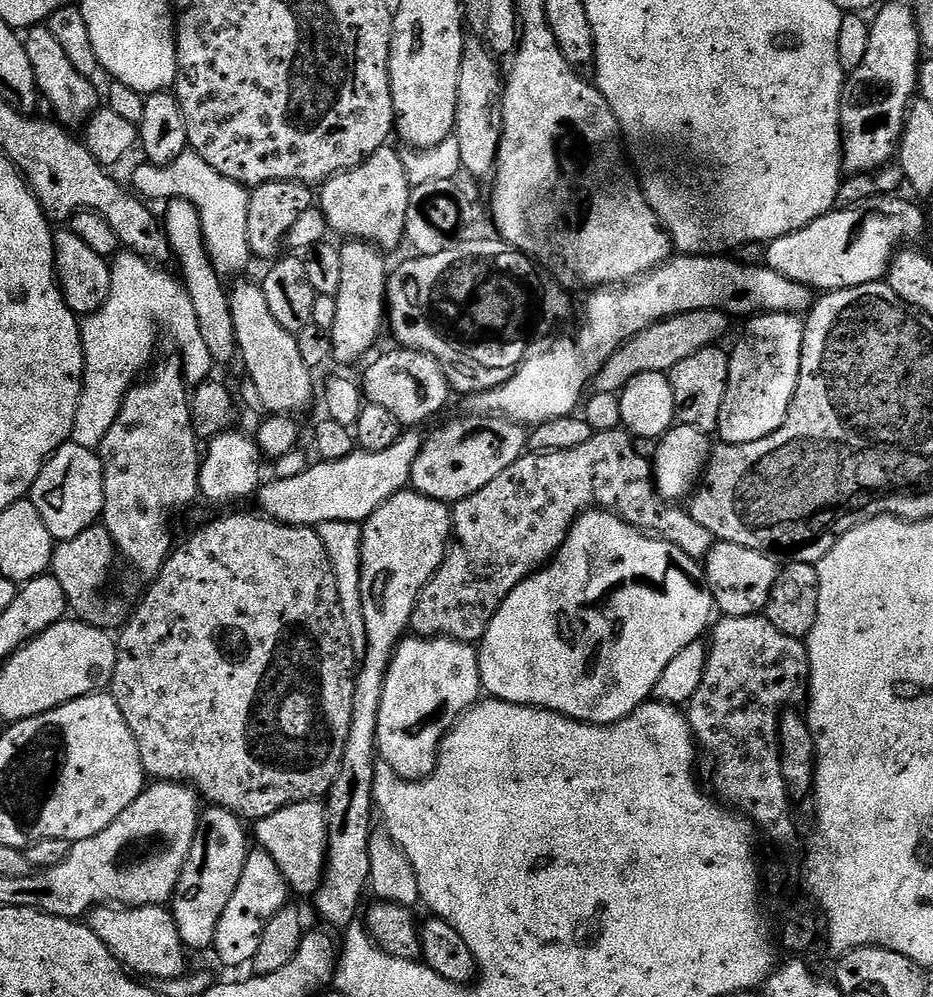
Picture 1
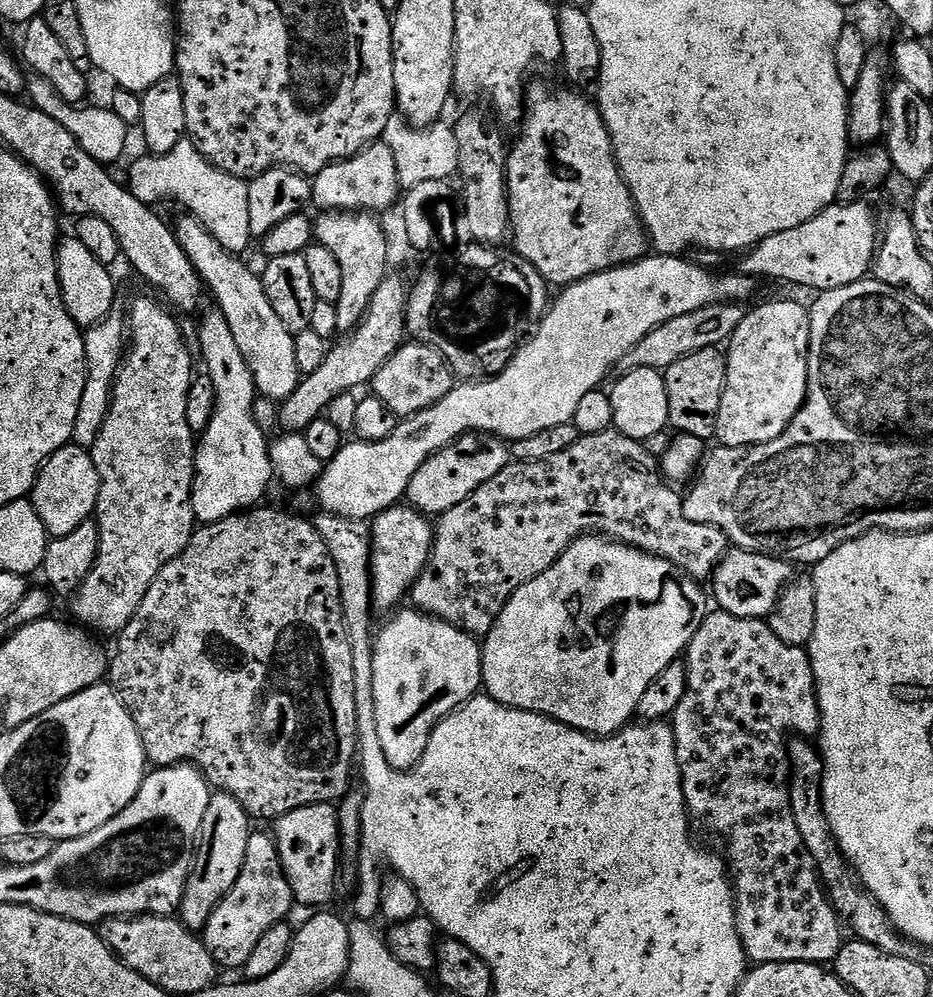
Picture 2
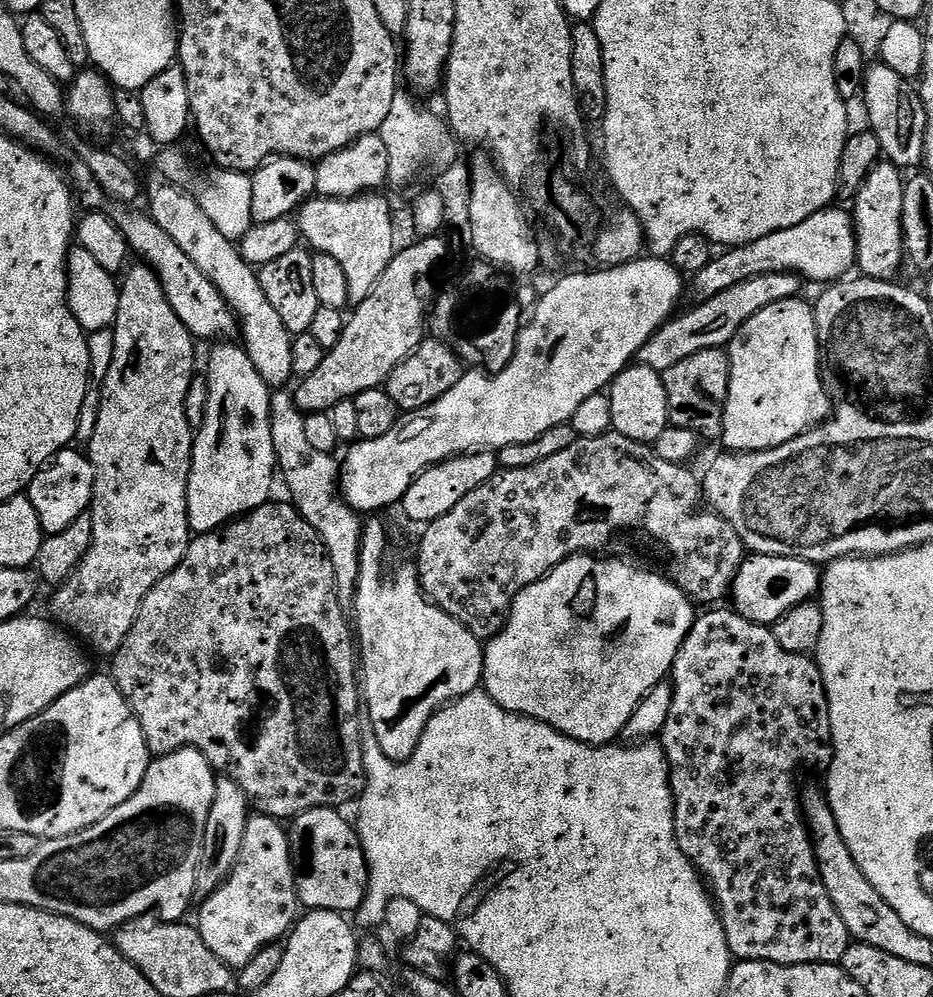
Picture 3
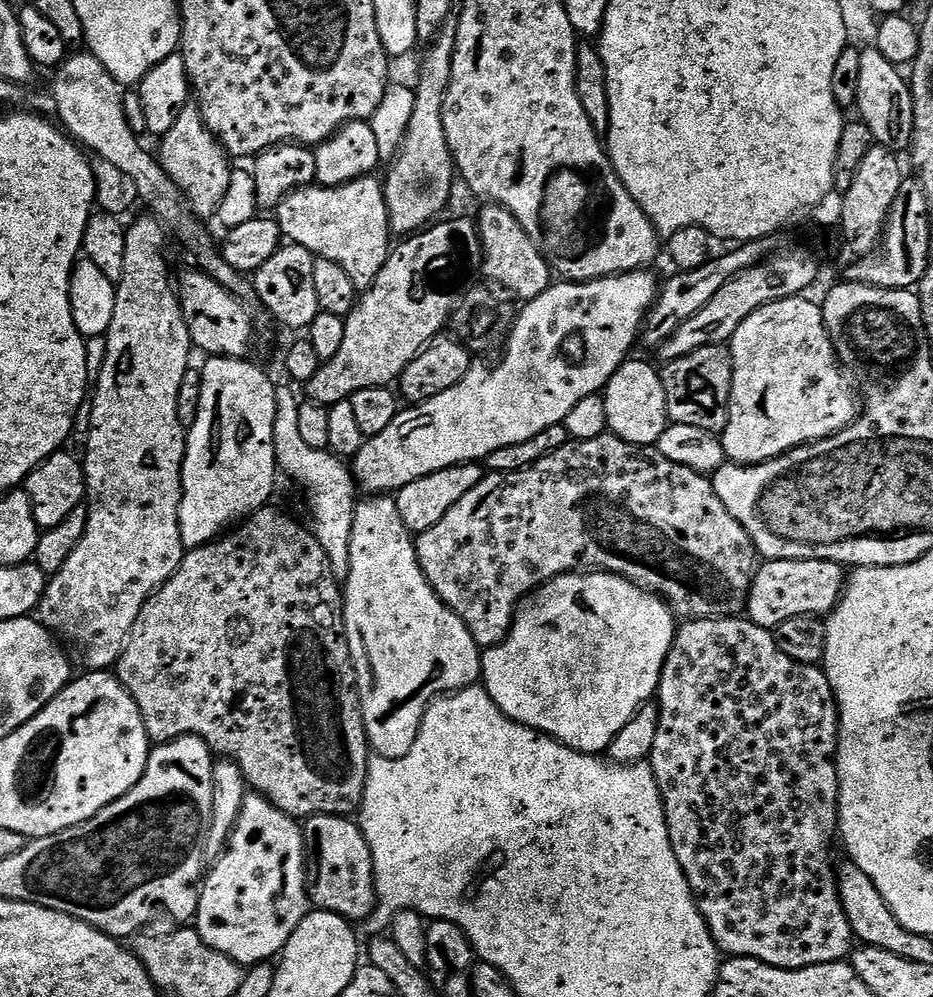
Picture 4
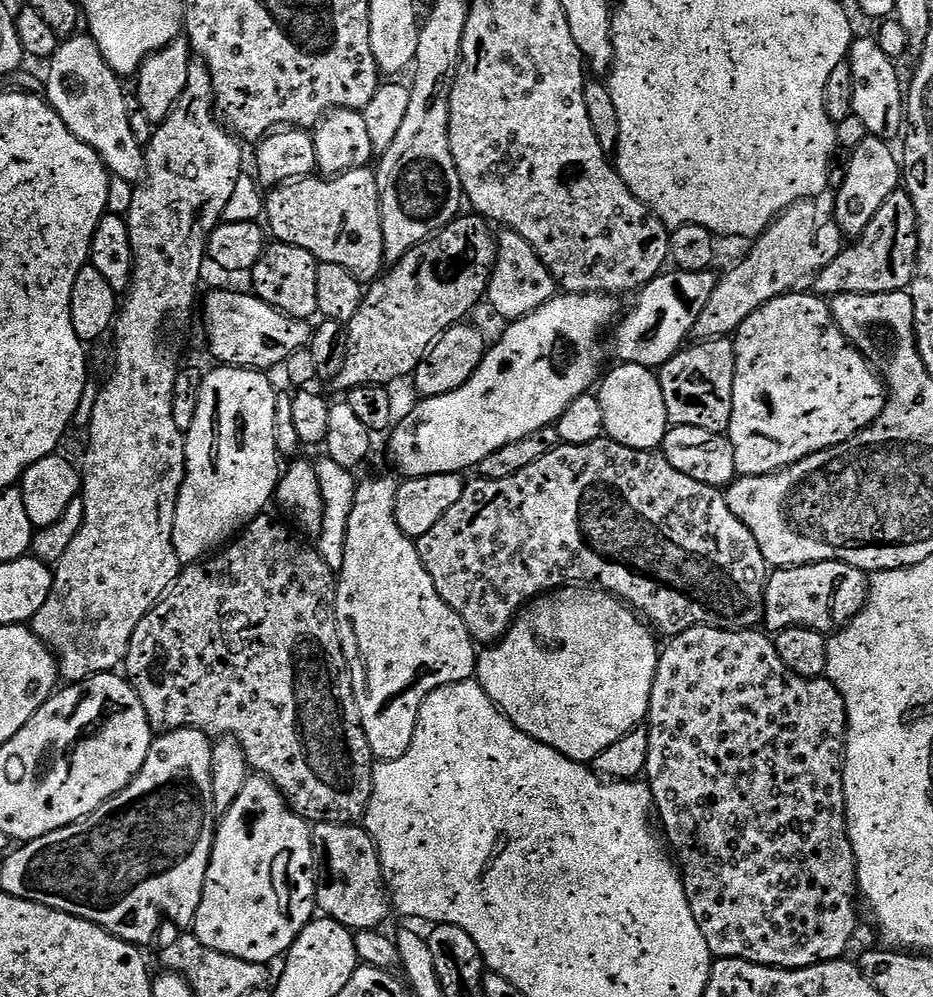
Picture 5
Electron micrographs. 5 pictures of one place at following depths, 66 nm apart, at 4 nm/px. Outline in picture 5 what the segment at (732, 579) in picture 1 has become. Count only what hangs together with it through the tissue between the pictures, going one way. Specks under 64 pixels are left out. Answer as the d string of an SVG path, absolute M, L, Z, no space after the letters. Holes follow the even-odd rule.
M837 560L803 564L797 568L777 568L768 577L764 591L764 618L767 631L775 634L787 628L809 628L828 634L833 631L832 611L836 608L836 591L840 588L841 621L856 617L868 601L869 573Z

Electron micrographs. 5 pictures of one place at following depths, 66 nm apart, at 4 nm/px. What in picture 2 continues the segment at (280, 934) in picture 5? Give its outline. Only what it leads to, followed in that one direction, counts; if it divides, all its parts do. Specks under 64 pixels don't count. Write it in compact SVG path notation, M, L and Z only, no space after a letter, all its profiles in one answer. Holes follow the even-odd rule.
M253 834L250 842L246 842L246 862L242 862L238 882L234 882L230 894L222 898L214 914L210 914L210 922L202 930L206 950L210 950L221 969L243 969L254 946L262 942L262 934L281 923L291 908L294 908L294 897L282 870L275 839L271 835Z

